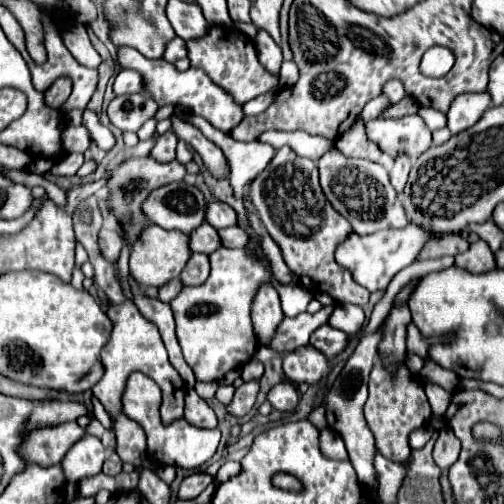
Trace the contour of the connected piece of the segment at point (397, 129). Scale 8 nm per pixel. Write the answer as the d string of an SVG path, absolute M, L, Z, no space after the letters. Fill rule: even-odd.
M404 115L400 119L372 119L366 123L366 135L392 157L398 153L418 157L432 145L432 133L418 115Z

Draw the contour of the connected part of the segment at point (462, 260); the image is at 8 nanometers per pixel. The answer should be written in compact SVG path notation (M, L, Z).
M476 241L474 245L470 245L468 251L456 255L456 267L470 273L486 273L496 269L496 263L490 247L484 241Z

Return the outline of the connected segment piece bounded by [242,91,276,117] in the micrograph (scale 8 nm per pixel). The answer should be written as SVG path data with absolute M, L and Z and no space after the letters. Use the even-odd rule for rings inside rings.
M270 91L270 93L266 93L266 95L260 95L260 97L256 97L256 99L248 101L248 103L244 103L244 105L242 105L242 107L244 107L244 117L262 113L262 111L274 101L274 95L276 95L276 91Z

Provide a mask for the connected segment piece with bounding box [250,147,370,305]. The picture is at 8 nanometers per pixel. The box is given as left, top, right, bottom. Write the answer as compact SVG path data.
M280 147L276 151L274 159L268 163L268 167L252 181L252 185L250 185L250 199L252 199L260 219L264 223L266 231L280 245L286 265L290 267L294 277L306 289L310 289L312 293L328 293L340 305L344 305L344 303L368 303L370 291L360 287L360 285L356 285L352 275L350 275L350 271L336 263L336 257L334 257L336 243L342 243L354 231L352 231L350 223L328 203L326 195L322 193L322 187L318 183L318 167L316 167L316 163L312 159L304 159L304 157L296 155L290 147Z

